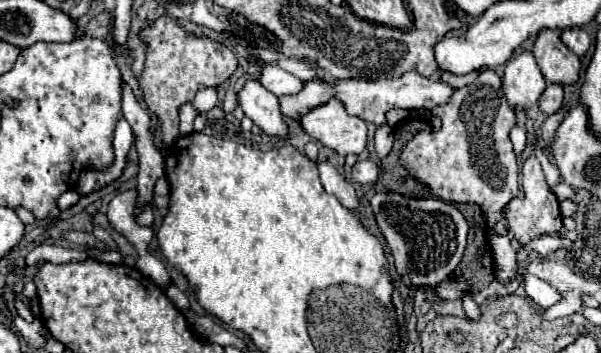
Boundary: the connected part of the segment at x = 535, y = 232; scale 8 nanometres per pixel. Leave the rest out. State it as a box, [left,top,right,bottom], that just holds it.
[502,156,562,246]

